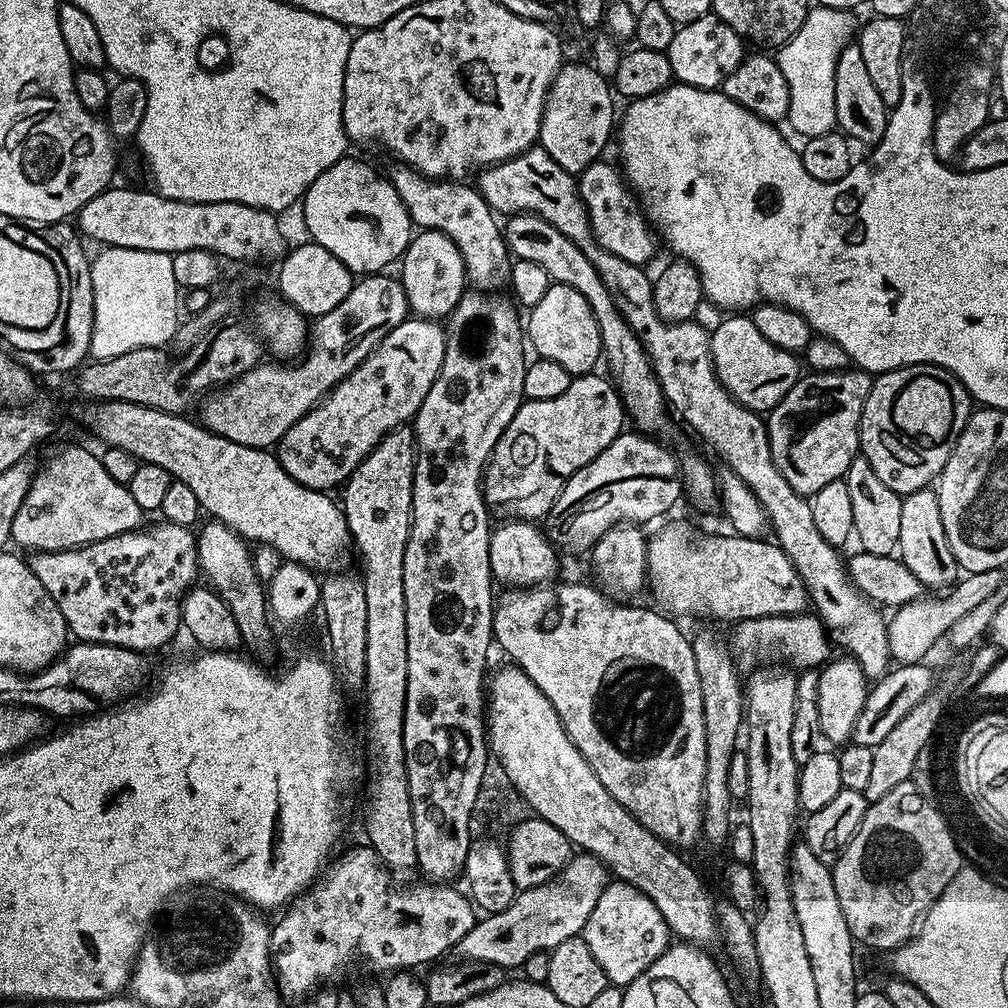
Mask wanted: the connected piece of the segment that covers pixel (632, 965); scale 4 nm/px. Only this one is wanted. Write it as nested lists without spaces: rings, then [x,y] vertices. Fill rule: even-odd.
[[[623,882],[605,884],[594,910],[590,910],[590,918],[586,918],[582,935],[612,986],[634,982],[670,947],[670,933],[658,906],[633,884]]]

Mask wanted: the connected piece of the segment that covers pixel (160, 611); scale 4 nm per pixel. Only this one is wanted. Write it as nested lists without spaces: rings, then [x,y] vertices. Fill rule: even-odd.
[[[168,521],[159,523],[152,524],[149,528],[141,526],[136,531],[126,534],[114,534],[114,538],[102,538],[102,542],[94,542],[81,548],[71,548],[61,552],[37,552],[31,557],[32,573],[36,575],[38,582],[42,582],[42,586],[46,586],[46,594],[50,594],[50,598],[54,598],[58,610],[62,610],[62,618],[68,624],[69,633],[77,641],[86,644],[113,644],[119,648],[129,648],[135,652],[148,654],[151,653],[151,648],[160,648],[163,644],[170,643],[175,638],[176,631],[181,631],[180,603],[189,589],[193,587],[194,581],[192,579],[198,576],[196,536],[192,528],[183,528]]]

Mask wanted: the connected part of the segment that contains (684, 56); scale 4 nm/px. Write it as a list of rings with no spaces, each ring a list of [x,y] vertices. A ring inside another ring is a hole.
[[[713,14],[677,27],[667,51],[673,77],[679,83],[695,88],[719,89],[727,76],[734,74],[734,70],[744,63],[746,51],[743,42],[739,33],[731,31]]]

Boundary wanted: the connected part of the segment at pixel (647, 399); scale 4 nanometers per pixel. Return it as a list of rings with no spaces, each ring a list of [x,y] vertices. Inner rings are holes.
[[[512,214],[507,217],[507,220],[508,225],[505,223],[502,231],[509,253],[517,260],[538,262],[538,266],[546,270],[546,274],[553,282],[572,286],[590,303],[600,330],[601,351],[606,364],[608,360],[611,370],[609,373],[617,387],[617,392],[620,393],[631,423],[633,420],[636,423],[633,425],[647,435],[660,434],[656,432],[664,431],[668,424],[664,392],[653,374],[652,364],[640,340],[614,305],[614,300],[606,289],[605,283],[602,282],[602,278],[598,276],[593,263],[582,254],[574,242],[570,242],[570,238],[566,238],[566,234],[550,226],[550,222],[546,222],[542,217],[531,214]]]

